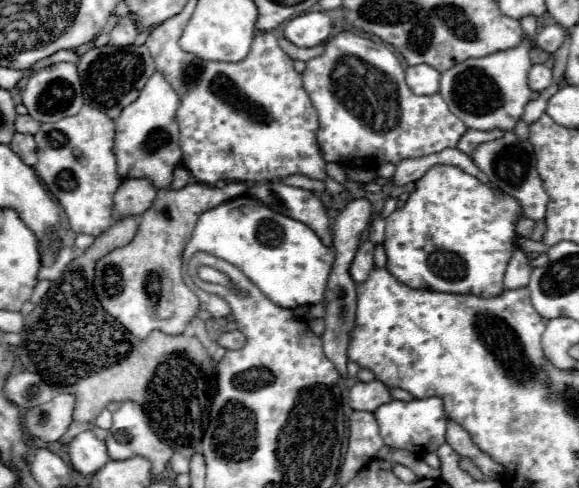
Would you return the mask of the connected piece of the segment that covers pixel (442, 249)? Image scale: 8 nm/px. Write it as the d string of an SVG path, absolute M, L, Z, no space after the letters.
M434 166L418 182L402 210L394 210L386 218L386 268L412 288L428 288L440 292L470 292L476 296L498 296L502 294L502 278L508 260L514 252L514 222L522 216L522 210L508 194L496 196L478 178L464 174L454 166Z

